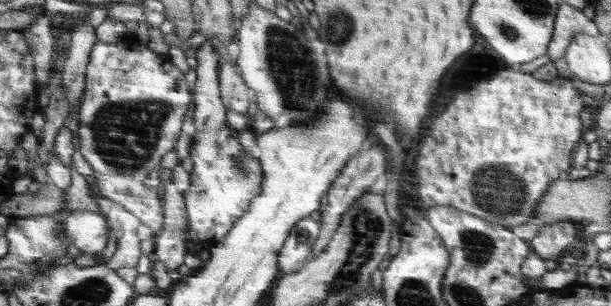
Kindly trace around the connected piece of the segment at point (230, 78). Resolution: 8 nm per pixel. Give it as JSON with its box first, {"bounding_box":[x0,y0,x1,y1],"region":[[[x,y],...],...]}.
{"bounding_box":[219,62,252,115],"region":[[[222,62],[219,66],[223,105],[226,105],[227,109],[232,109],[233,111],[237,111],[237,113],[247,115],[247,109],[251,105],[249,91],[252,89],[243,82],[234,64]]]}

